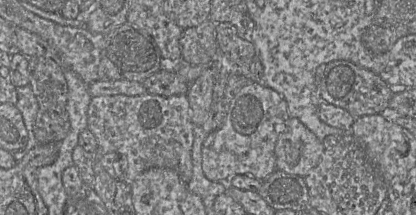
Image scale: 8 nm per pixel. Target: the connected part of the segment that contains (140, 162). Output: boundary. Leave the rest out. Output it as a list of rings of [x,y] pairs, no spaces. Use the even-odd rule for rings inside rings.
[[[145,93],[139,96],[104,95],[92,97],[87,110],[87,128],[96,138],[101,153],[117,153],[125,158],[123,179],[133,182],[144,171],[159,167],[178,173],[186,184],[192,178],[194,127],[187,94],[162,96]]]

